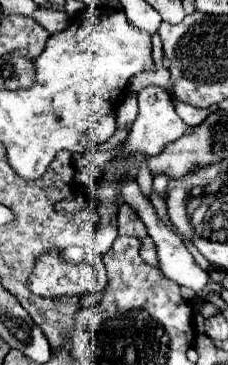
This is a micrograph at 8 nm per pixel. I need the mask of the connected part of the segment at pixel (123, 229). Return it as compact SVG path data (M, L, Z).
M120 204L118 208L118 232L126 236L134 236L138 240L146 238L146 226L138 216L134 216L134 210L128 204Z

